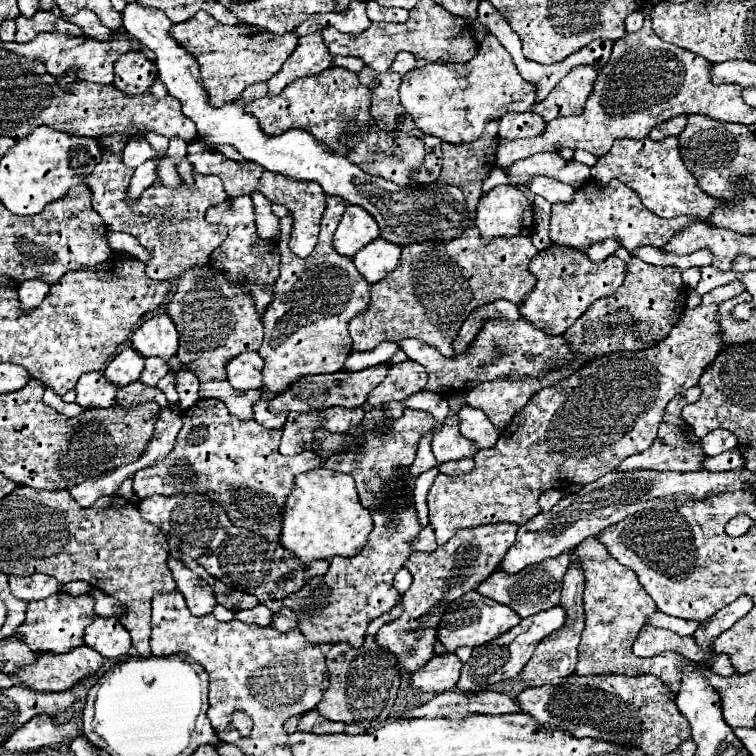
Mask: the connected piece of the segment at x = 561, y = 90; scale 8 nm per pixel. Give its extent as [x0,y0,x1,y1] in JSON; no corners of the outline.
[533,66,597,122]

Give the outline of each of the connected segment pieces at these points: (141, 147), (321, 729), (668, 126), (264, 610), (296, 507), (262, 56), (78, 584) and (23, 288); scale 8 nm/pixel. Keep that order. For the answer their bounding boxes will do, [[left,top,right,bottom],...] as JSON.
[[121,136,155,168],[299,710,345,734],[649,114,687,140],[235,604,271,626],[281,468,371,562],[171,12,299,106],[61,580,91,596],[19,280,49,312]]

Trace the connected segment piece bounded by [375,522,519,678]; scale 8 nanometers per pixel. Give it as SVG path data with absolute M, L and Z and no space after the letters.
M503 522L459 530L447 544L437 546L435 552L413 552L409 556L405 568L413 574L413 584L401 598L403 614L401 618L381 626L375 634L375 642L395 654L401 678L419 670L435 654L433 644L443 612L447 610L451 600L463 596L469 590L475 590L497 568L505 552L515 542L517 528L517 524Z

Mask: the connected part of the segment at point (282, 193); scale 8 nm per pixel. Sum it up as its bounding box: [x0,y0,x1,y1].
[187,142,325,258]

